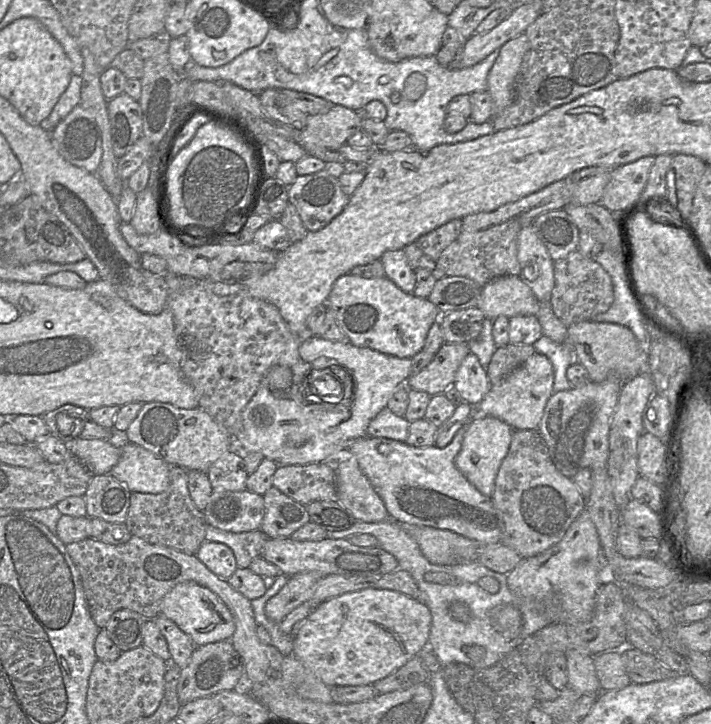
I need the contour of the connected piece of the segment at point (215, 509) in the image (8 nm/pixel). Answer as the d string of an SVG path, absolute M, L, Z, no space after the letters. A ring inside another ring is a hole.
M213 490L202 511L207 525L241 533L260 530L265 514L263 495L243 491Z

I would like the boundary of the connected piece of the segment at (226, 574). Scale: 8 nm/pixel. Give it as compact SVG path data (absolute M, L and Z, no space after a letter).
M205 540L196 557L214 574L228 580L237 569L233 551L225 544Z

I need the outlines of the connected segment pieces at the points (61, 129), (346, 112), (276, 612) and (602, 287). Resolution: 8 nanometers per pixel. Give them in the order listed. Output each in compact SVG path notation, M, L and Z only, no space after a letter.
M77 105L51 132L51 140L67 162L97 173L102 158L102 138L92 112Z
M334 105L325 114L308 115L301 139L329 149L337 149L344 145L355 132L361 130L361 122L362 113L341 105Z
M302 572L290 576L279 593L267 602L266 616L280 624L292 610L310 600L314 587L321 578L316 572Z
M578 249L569 253L564 259L554 261L555 286L550 305L555 315L565 326L594 319L594 316L606 312L614 302L613 284L610 275L594 259L585 257Z

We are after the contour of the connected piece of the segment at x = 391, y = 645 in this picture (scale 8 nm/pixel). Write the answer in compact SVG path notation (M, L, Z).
M365 588L317 605L294 640L293 655L329 687L372 685L428 647L429 608L401 592Z

